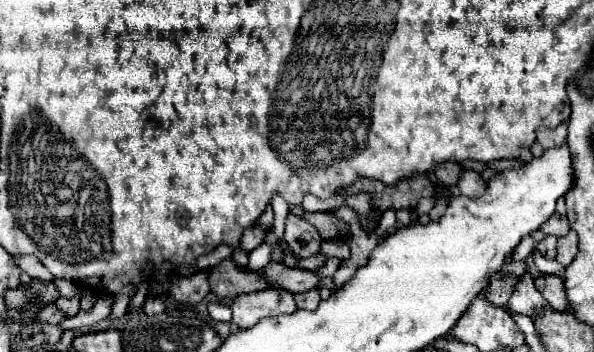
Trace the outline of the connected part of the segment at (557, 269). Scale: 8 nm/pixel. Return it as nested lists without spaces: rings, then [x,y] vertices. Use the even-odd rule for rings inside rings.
[[[537,248],[533,250],[533,256],[535,265],[542,274],[558,274],[565,270],[565,267],[562,264],[558,263],[555,259],[548,260],[544,258],[539,253]]]

